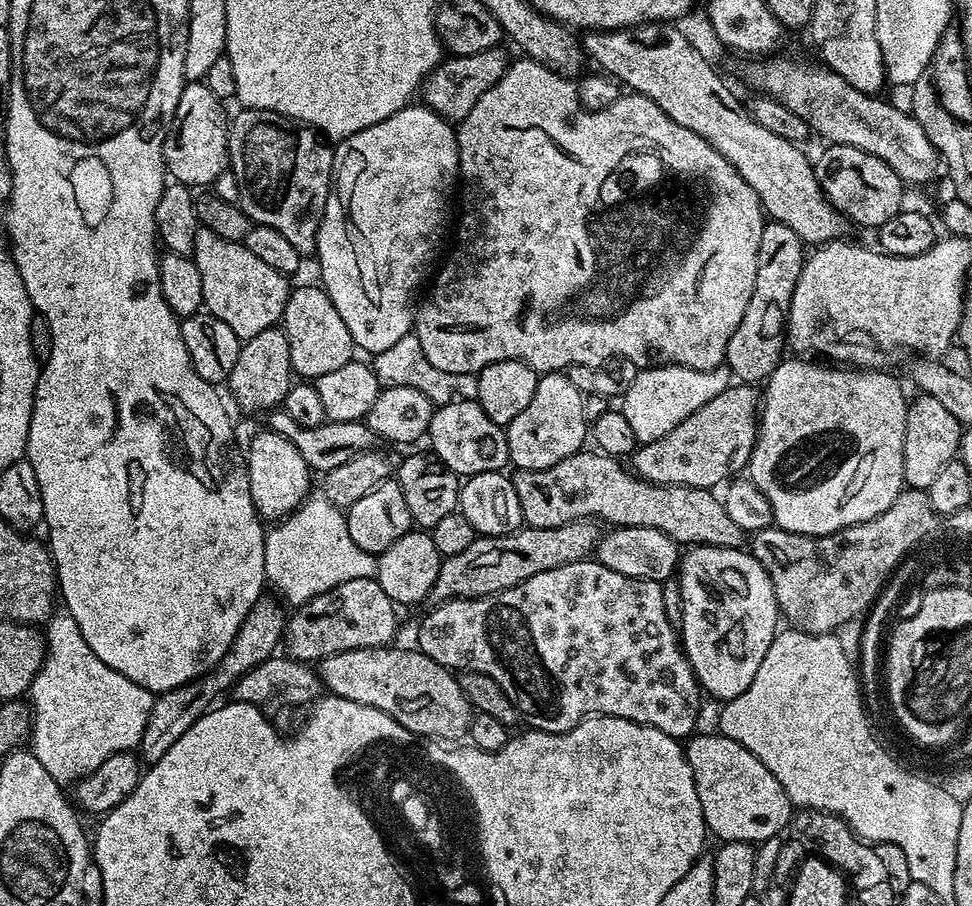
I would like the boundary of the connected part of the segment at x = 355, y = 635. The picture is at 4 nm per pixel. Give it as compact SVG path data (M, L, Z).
M354 578L354 582L344 582L342 586L299 605L293 612L296 613L287 617L282 644L285 649L288 647L287 655L294 660L319 662L330 654L382 648L395 641L392 639L396 636L398 608L374 578Z

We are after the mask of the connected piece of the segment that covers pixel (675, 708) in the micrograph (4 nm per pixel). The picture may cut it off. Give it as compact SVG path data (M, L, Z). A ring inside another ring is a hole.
M585 558L563 564L554 570L542 570L542 574L534 574L518 586L489 596L479 596L473 600L445 600L437 603L435 607L433 612L425 614L424 621L416 632L416 640L420 643L417 644L419 651L425 652L431 660L449 670L481 672L494 678L509 696L519 715L532 723L529 725L533 729L541 732L565 732L581 724L587 716L617 716L639 724L649 724L650 727L662 730L662 734L672 736L678 741L691 737L697 731L696 719L700 716L702 688L697 683L691 662L681 647L681 637L677 629L672 628L667 621L661 582L635 580L633 577L627 577L626 574L618 574L615 570L607 569L595 558Z

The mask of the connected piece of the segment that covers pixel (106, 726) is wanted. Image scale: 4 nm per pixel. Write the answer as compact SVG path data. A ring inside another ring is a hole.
M67 610L55 611L48 623L44 626L44 637L46 641L45 657L42 667L40 667L39 674L35 676L32 687L29 688L28 696L30 697L30 708L33 713L32 726L30 729L30 750L38 758L42 766L49 771L50 776L62 786L68 786L77 782L84 776L88 776L98 768L106 760L106 758L113 756L116 753L131 751L135 749L141 740L142 731L146 728L146 720L149 718L150 710L153 708L155 695L146 690L142 686L138 686L136 682L131 682L130 678L120 674L116 670L111 670L106 662L102 662L90 646L87 645L82 632L78 630L78 622L74 621L73 616Z

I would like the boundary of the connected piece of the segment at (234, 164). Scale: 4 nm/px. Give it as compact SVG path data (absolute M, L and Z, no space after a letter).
M244 108L236 117L231 117L228 126L228 162L236 179L238 203L249 221L274 226L302 254L316 250L316 235L324 221L328 196L332 193L333 149L318 135L316 129L291 120L270 110Z

